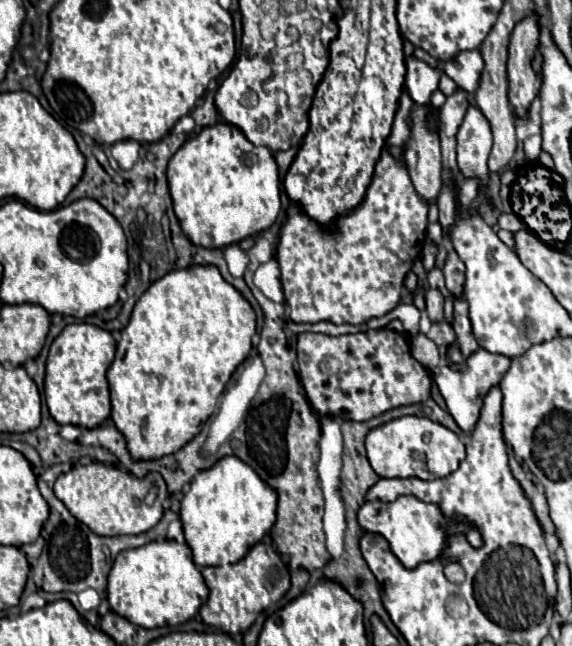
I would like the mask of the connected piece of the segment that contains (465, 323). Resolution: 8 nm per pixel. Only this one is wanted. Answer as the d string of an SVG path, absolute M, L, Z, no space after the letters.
M458 296L454 300L452 328L456 332L456 340L458 340L458 346L460 346L464 356L470 356L474 350L478 350L478 342L472 334L472 324L470 324L470 318L468 318L468 302L462 296Z

